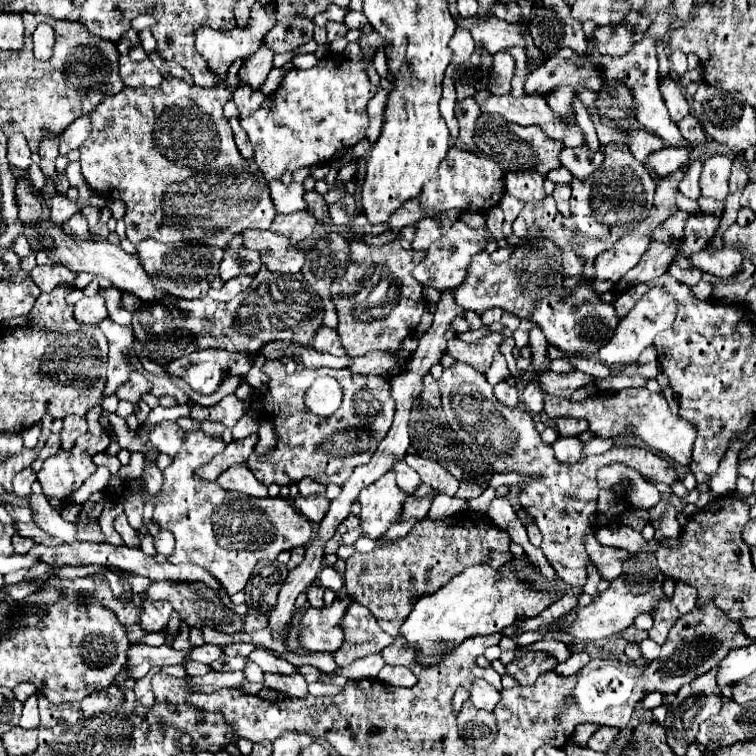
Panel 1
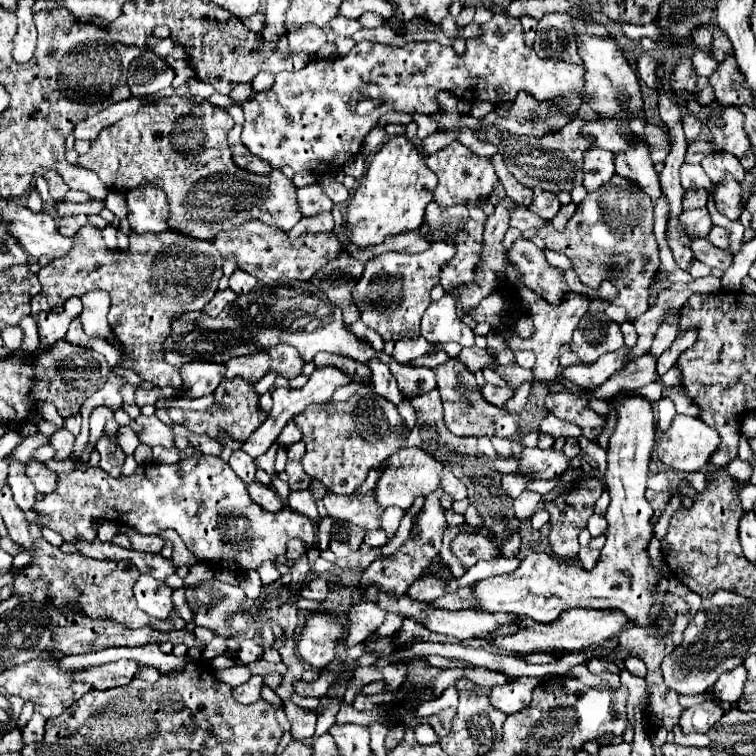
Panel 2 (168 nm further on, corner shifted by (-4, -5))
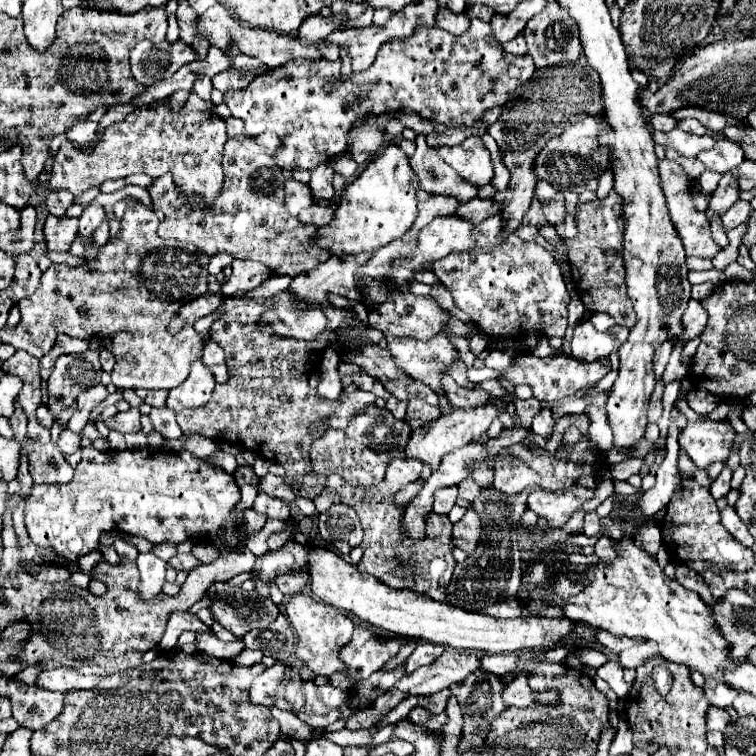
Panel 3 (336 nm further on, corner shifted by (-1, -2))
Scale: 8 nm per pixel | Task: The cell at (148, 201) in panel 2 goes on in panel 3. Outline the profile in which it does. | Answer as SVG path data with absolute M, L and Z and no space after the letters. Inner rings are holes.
M229 117L229 137L225 143L223 153L223 171L225 171L225 183L223 193L217 197L213 205L205 205L199 197L195 199L183 199L181 193L177 193L177 187L173 185L171 175L161 175L153 179L153 183L147 187L153 211L159 217L159 237L163 239L177 239L187 241L199 247L207 255L215 253L231 253L235 259L251 259L259 261L273 269L273 275L287 275L297 277L301 273L307 273L315 269L317 265L325 263L329 259L329 253L321 249L321 245L313 245L313 237L317 235L315 225L303 225L299 219L291 217L283 207L283 171L273 163L273 151L281 145L281 139L275 133L263 133L259 137L245 137L241 133L241 119Z

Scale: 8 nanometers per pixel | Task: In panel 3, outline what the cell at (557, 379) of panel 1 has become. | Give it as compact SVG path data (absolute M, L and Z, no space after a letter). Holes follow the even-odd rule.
M665 341L665 343L661 343L661 345L657 347L657 351L655 351L655 357L653 357L655 379L659 379L659 377L661 377L661 373L663 373L663 369L665 369L665 365L667 365L667 361L669 361L669 355L671 355L671 351L673 351L673 345L671 345L669 341Z

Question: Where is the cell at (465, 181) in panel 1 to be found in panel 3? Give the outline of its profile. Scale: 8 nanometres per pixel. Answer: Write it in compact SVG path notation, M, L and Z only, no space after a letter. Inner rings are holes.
M469 137L455 147L437 147L437 151L469 185L481 187L493 179L493 159L481 137Z

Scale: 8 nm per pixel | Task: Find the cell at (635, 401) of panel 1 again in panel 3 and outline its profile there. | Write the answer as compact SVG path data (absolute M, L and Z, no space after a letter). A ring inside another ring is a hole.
M687 423L679 431L679 447L691 457L697 467L707 467L715 461L725 461L735 443L735 431L729 423Z

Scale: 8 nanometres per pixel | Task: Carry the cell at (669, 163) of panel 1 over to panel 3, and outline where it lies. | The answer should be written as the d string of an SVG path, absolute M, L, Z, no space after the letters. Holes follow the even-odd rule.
M721 137L715 141L715 145L711 149L701 151L697 155L697 159L711 171L727 173L729 169L737 167L743 161L743 149L735 141Z

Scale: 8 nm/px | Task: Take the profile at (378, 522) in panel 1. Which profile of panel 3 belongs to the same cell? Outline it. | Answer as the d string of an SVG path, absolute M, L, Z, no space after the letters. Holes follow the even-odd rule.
M491 403L477 409L453 409L451 413L445 413L439 419L435 419L433 423L421 429L415 429L409 437L409 445L405 447L405 455L407 459L419 459L423 465L437 469L437 465L441 465L441 459L447 453L451 453L457 447L467 445L469 441L477 441L479 437L483 437L495 417L497 417L497 409Z

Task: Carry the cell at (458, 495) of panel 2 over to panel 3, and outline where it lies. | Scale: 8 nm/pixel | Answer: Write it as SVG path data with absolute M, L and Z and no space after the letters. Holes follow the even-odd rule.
M469 477L467 479L467 483L463 485L463 489L459 487L459 497L463 497L463 499L467 499L467 501L473 501L477 495L479 495L479 491L481 491L481 487Z

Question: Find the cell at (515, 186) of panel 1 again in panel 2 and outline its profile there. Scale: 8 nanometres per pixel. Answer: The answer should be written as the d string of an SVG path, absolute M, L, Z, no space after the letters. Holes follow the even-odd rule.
M536 190L534 192L534 202L530 204L530 210L534 214L538 214L540 218L544 220L552 220L556 216L556 212L560 210L560 202L558 202L558 196L554 192L546 192L546 190Z

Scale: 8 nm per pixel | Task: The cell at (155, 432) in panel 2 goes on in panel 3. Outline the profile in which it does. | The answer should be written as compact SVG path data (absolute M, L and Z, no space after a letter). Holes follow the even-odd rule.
M129 409L125 413L117 413L117 417L107 421L105 425L109 429L117 429L121 433L139 433L141 431L141 421L139 419L141 419L139 409Z

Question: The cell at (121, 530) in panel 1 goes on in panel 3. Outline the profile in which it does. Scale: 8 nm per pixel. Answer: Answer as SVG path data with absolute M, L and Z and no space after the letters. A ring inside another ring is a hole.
M161 543L161 545L153 545L153 553L159 557L159 559L163 559L163 561L169 561L175 553L177 553L177 549L175 549L175 545L169 545L169 543Z

